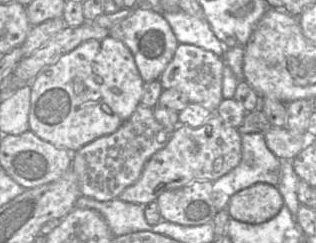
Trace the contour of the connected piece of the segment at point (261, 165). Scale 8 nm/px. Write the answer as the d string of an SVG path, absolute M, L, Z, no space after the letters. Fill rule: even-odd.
M264 133L241 135L242 158L237 167L213 181L216 211L226 209L232 195L262 182L278 185L281 160L267 147Z

